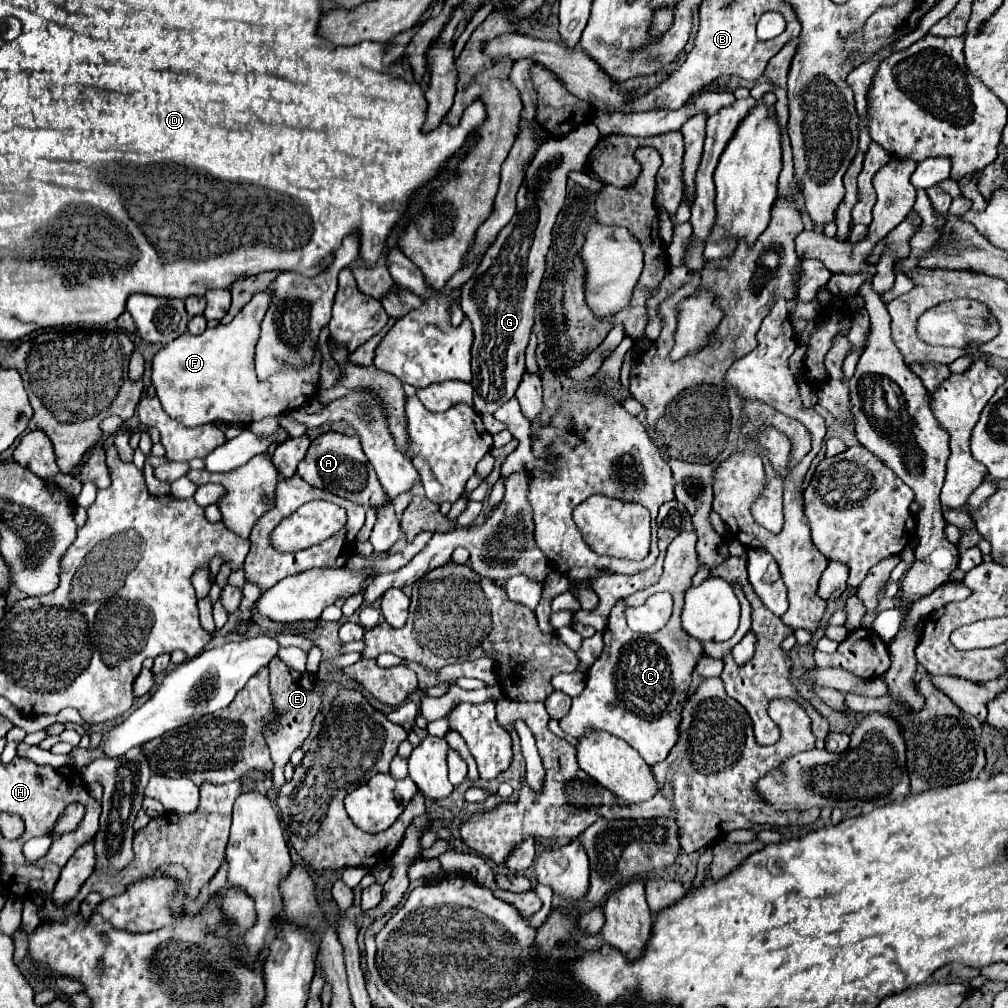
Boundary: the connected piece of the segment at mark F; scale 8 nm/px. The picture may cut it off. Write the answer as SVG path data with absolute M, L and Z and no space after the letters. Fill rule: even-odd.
M267 291L255 293L229 325L205 329L201 335L185 333L165 345L153 357L151 385L157 391L163 411L171 419L187 427L213 423L217 419L251 423L269 415L279 415L283 411L289 413L301 407L311 395L315 395L315 387L319 387L319 351L315 353L311 367L285 367L283 371L271 375L267 381L257 379L253 369L253 353L259 339L259 323L267 311L267 303Z

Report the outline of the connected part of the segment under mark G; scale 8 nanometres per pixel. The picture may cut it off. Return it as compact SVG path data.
M583 123L571 135L547 139L537 149L525 181L517 193L517 213L499 231L483 255L471 279L461 287L461 309L473 325L473 409L481 415L495 413L507 403L525 375L525 349L533 327L533 305L545 271L545 255L551 245L551 231L565 201L569 171L585 171L587 153L601 139L593 123Z

